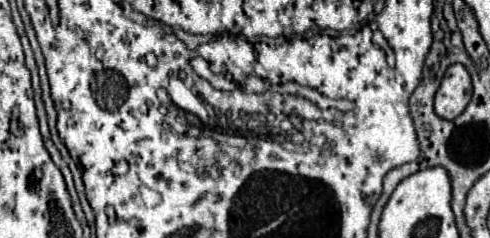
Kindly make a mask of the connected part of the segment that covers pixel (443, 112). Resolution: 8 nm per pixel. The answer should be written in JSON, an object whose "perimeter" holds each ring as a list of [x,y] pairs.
{"perimeter":[[[452,64],[436,92],[434,110],[440,118],[454,120],[464,112],[472,98],[472,78],[462,64]]]}

